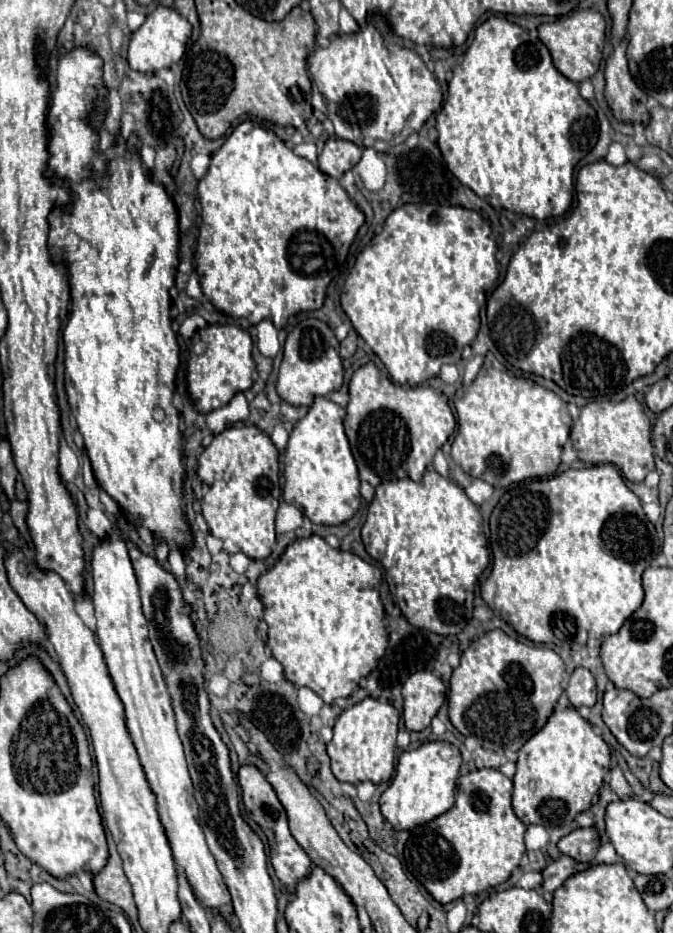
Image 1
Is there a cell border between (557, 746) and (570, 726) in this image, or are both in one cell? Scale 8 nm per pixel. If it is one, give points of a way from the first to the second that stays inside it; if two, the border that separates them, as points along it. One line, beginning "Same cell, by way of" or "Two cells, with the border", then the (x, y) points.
Same cell, by way of (568, 738)

